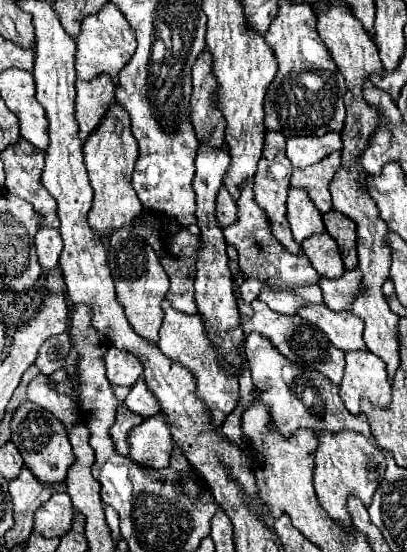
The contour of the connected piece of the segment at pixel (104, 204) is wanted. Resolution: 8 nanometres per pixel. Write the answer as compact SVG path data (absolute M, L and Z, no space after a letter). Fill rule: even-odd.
M115 103L105 115L105 119L101 121L101 125L97 127L97 131L83 145L85 167L95 193L93 207L89 211L89 225L93 225L93 229L101 237L109 237L115 229L121 229L133 223L143 211L141 201L137 199L137 193L131 187L131 173L137 161L137 155L139 151L137 151L137 141L131 133L129 115L119 103Z

